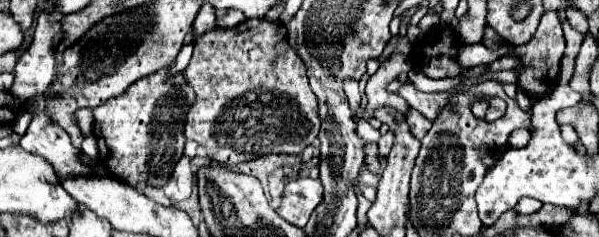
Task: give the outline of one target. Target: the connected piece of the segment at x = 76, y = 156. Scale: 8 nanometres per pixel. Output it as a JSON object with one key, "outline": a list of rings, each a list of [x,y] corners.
{"outline":[[[44,112],[32,118],[28,132],[20,138],[20,146],[48,160],[58,176],[86,176],[92,172],[82,160],[82,150],[74,148],[70,136],[58,124],[52,124]]]}

